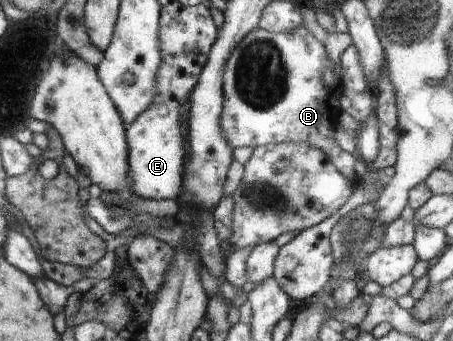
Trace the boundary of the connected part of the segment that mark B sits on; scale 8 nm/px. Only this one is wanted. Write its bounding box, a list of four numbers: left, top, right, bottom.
[222,25,356,185]

